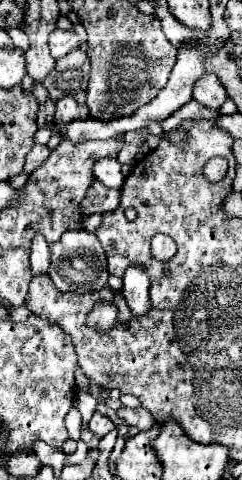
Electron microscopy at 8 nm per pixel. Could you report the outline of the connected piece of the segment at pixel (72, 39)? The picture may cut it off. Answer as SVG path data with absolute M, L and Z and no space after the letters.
M55 30L51 32L49 36L49 48L51 48L51 56L57 60L57 58L63 58L65 54L69 54L71 50L75 50L79 46L79 38L73 30Z

